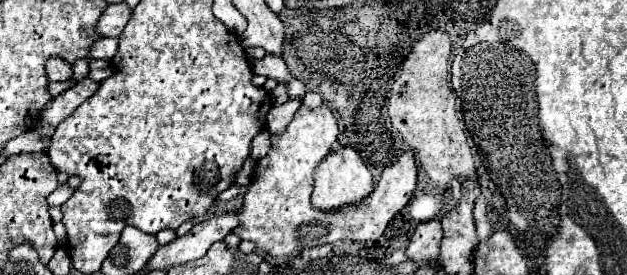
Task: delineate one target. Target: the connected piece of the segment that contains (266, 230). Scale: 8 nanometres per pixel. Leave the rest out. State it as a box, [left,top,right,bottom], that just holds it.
[233,104,415,256]

